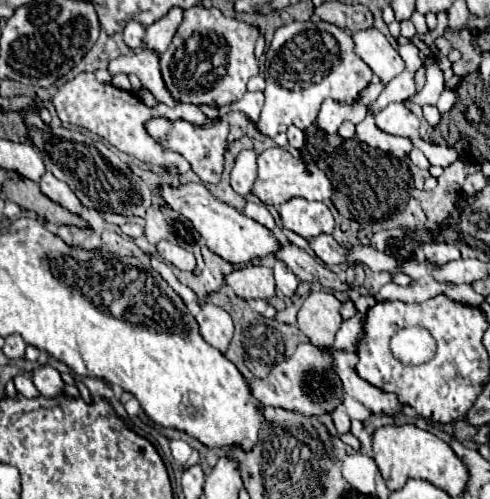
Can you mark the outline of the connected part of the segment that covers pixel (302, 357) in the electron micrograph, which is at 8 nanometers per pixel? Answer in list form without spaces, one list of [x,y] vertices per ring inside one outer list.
[[[301,343],[301,345],[297,347],[297,351],[295,351],[289,359],[285,359],[283,363],[279,363],[279,365],[265,377],[265,381],[263,381],[263,379],[253,379],[253,381],[249,381],[251,395],[263,406],[293,409],[293,411],[299,411],[299,413],[303,413],[303,415],[331,413],[331,411],[341,403],[341,381],[339,381],[339,377],[337,377],[335,371],[333,371],[329,351],[331,351],[331,349],[325,349],[325,351],[323,351],[323,349],[319,349],[319,347],[311,345],[311,343]]]

